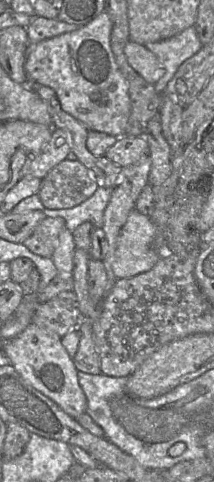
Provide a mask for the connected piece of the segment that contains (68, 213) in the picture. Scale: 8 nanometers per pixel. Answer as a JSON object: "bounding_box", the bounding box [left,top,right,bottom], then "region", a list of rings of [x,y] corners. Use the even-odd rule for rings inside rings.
{"bounding_box":[42,187,111,232],"region":[[[98,187],[91,197],[81,204],[68,209],[47,209],[42,212],[47,217],[61,217],[65,220],[66,228],[71,232],[84,222],[92,223],[102,229],[104,210],[111,197],[111,189]]]}

